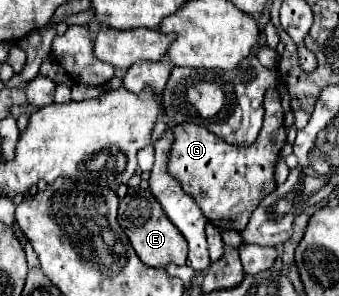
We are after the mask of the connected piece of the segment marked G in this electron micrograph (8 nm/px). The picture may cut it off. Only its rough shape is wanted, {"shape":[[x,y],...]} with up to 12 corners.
{"shape":[[280,96],[254,144],[178,124],[168,172],[220,230],[242,232],[276,188]]}

